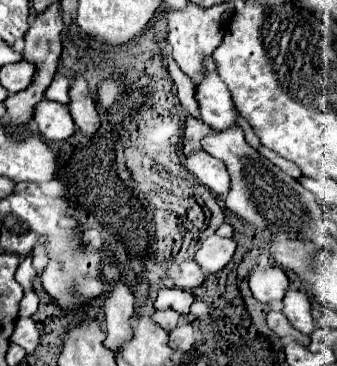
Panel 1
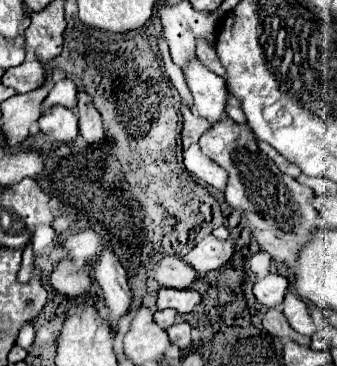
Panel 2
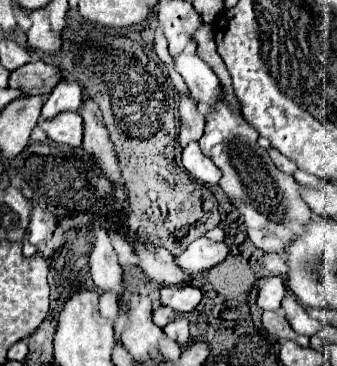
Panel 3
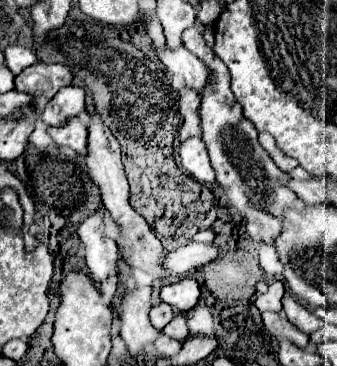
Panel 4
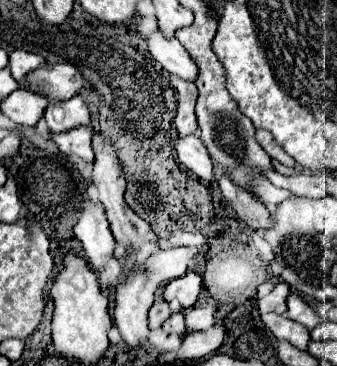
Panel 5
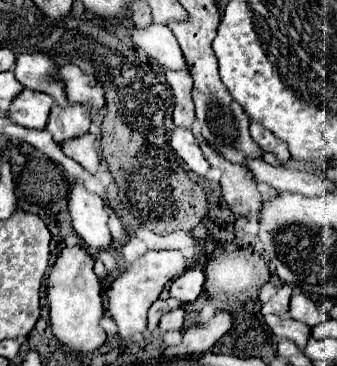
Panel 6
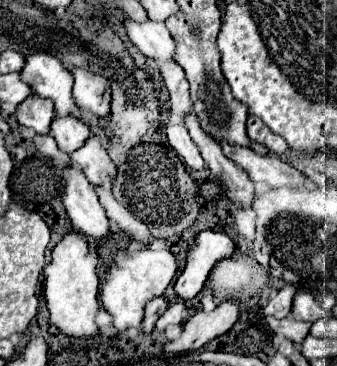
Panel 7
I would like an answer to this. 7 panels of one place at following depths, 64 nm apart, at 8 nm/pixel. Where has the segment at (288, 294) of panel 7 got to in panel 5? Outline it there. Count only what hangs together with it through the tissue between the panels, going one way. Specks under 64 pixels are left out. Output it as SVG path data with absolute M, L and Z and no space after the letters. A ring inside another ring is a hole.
M280 282L274 286L274 290L266 296L266 298L260 298L258 300L258 308L260 308L260 314L266 314L266 312L276 312L276 314L284 314L286 312L286 298L290 294L290 286Z

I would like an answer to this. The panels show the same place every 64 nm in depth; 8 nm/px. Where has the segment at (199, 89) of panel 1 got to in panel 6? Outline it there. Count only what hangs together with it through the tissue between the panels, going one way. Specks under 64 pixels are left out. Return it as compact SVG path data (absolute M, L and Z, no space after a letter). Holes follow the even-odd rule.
M150 24L146 28L134 26L132 40L138 48L142 48L150 58L160 62L164 68L188 70L188 66L184 64L184 56L180 56L180 46L168 26L164 24Z

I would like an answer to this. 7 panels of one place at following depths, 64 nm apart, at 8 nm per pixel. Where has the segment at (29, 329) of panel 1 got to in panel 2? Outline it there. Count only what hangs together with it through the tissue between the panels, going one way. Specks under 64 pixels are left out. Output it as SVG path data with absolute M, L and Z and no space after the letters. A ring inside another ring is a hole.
M28 324L26 328L22 328L22 330L20 330L16 344L20 344L22 348L26 348L26 350L28 350L28 348L32 346L32 342L34 342L34 328L32 328L32 324Z

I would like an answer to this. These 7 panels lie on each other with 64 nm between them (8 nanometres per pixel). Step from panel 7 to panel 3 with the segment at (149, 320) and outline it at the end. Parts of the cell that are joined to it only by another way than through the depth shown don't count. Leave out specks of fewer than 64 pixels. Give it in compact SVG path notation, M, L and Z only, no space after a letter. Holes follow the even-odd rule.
M160 306L160 308L156 308L156 310L152 312L152 320L154 320L154 324L160 326L160 328L164 328L166 324L170 324L174 318L176 318L176 312L174 312L172 308L168 308L168 306Z

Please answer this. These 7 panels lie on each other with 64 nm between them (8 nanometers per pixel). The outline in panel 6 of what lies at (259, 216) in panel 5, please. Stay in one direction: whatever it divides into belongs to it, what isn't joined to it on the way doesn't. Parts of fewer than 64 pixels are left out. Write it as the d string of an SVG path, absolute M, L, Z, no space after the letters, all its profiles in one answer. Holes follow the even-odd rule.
M196 134L196 140L204 152L204 158L210 162L210 166L222 168L222 178L220 178L222 194L228 200L228 206L232 208L232 212L258 218L262 198L256 190L256 182L246 172L246 168L240 164L228 162L224 156L218 156L218 152L210 144L206 144L206 140L200 134ZM216 160L220 160L220 162L216 162Z

